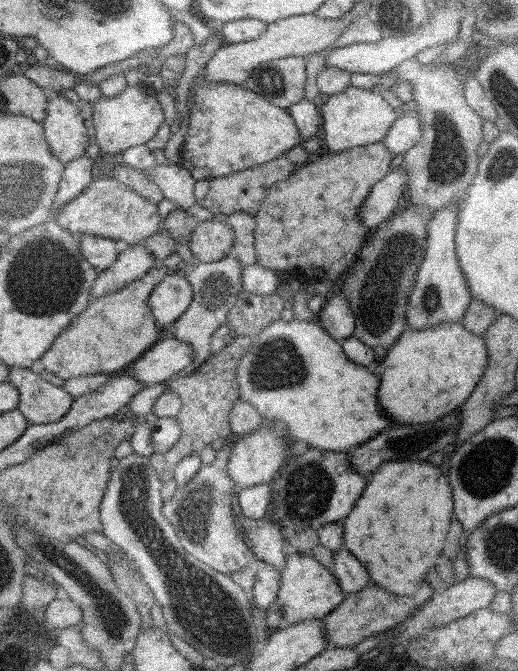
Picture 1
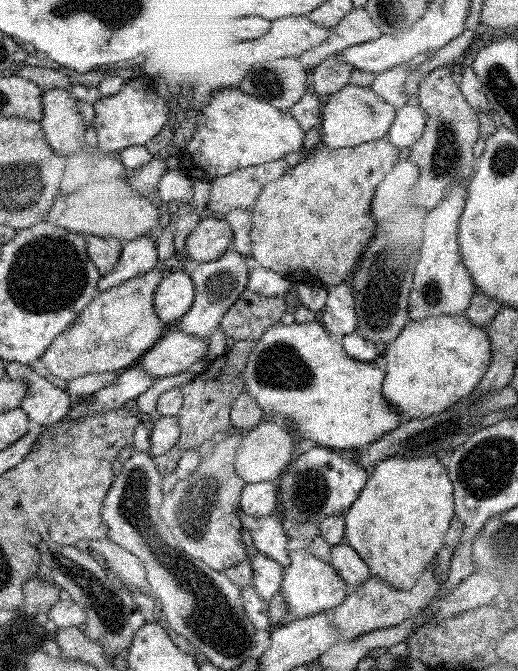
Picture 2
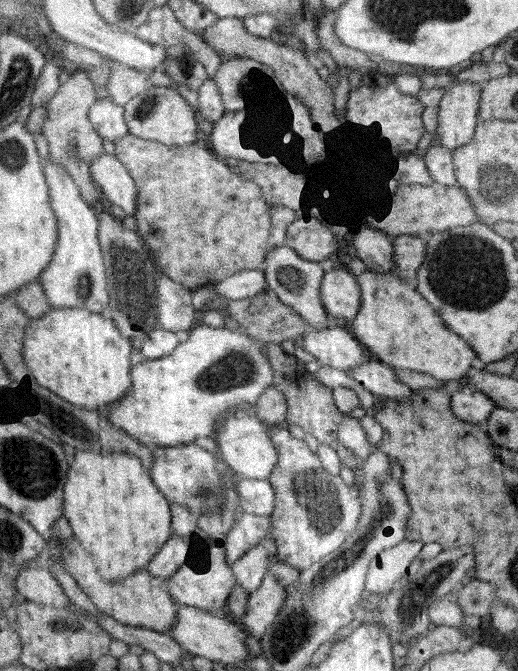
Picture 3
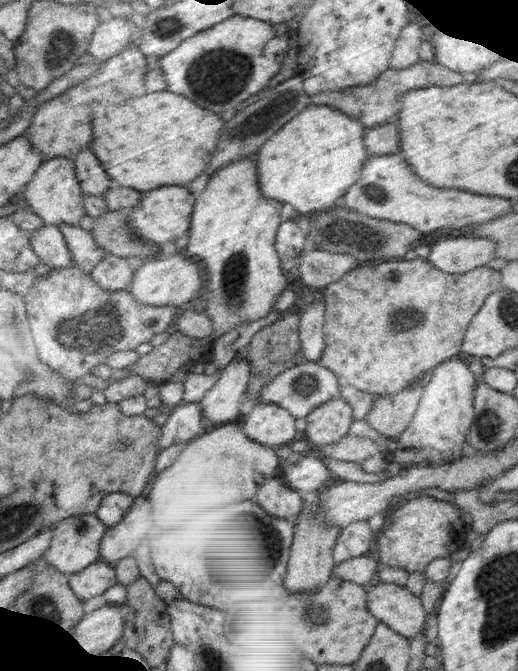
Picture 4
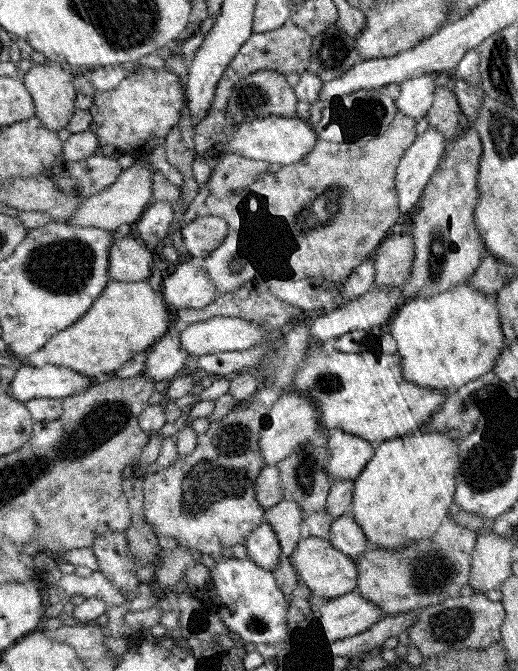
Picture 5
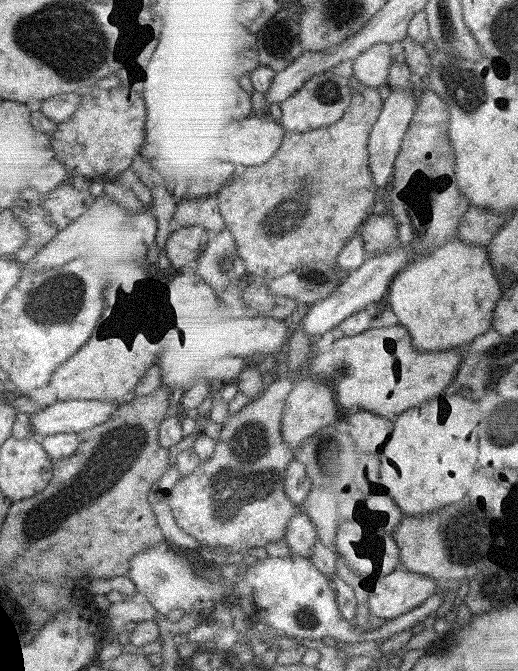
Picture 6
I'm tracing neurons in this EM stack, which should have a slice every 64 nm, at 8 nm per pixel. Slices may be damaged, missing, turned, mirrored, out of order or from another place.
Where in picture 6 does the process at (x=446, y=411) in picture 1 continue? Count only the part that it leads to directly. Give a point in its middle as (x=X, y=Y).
(x=446, y=299)

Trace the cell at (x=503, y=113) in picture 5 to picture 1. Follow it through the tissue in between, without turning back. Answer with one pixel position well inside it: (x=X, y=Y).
(x=511, y=239)

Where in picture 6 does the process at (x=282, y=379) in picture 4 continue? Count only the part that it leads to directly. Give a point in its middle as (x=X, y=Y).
(x=221, y=264)

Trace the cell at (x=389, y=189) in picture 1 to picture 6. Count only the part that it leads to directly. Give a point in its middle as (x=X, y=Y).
(x=384, y=144)

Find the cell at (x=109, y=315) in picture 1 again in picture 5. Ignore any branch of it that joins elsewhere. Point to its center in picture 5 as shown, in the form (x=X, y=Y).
(x=129, y=317)

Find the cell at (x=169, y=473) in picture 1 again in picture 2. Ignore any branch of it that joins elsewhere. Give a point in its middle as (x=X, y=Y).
(x=207, y=399)

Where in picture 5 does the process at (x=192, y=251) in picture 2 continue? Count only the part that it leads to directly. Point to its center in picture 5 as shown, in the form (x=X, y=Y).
(x=202, y=236)

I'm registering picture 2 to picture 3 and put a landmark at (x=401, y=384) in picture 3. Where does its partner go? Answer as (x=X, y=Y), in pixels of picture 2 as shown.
(x=116, y=384)

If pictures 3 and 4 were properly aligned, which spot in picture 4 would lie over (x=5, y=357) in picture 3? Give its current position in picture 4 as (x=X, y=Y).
(x=331, y=92)

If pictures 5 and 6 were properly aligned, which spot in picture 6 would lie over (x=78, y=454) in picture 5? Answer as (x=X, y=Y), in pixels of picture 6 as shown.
(x=102, y=484)

